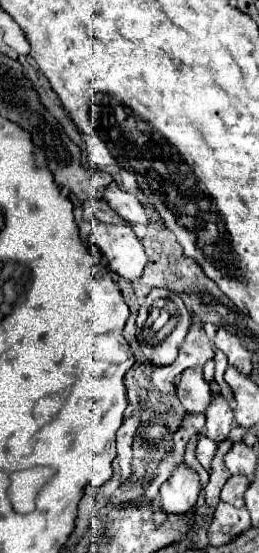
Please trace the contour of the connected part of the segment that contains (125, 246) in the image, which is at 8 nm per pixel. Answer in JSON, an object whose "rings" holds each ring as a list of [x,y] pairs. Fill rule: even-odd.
{"rings":[[[95,223],[91,243],[99,247],[99,251],[109,259],[109,269],[113,273],[127,281],[135,281],[141,277],[147,255],[131,227]]]}

